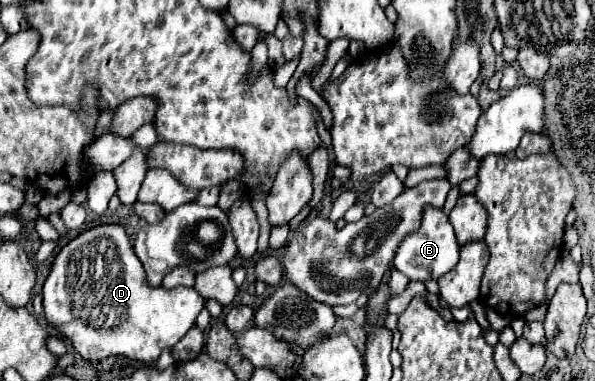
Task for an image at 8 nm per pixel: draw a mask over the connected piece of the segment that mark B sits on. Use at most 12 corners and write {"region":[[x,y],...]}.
{"region":[[426,207],[394,267],[410,281],[438,279],[458,263],[448,215]]}

